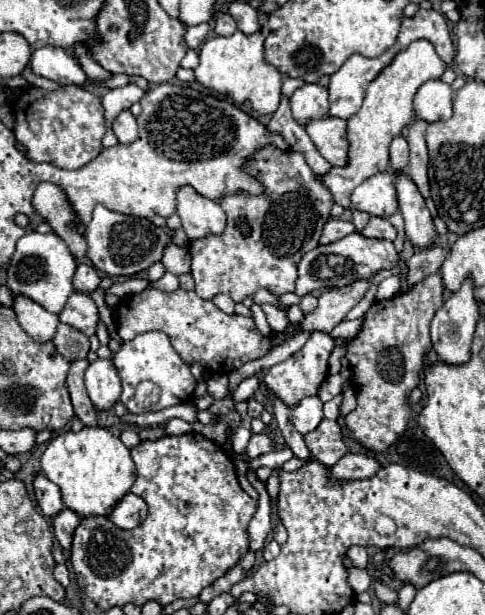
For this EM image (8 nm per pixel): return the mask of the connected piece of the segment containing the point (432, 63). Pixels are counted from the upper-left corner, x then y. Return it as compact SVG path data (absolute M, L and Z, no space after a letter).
M414 40L410 42L404 50L400 50L392 62L370 82L364 104L348 120L348 140L350 140L350 150L348 150L348 164L342 168L332 168L324 178L324 186L332 192L334 202L350 208L350 194L356 186L360 186L366 178L388 170L390 158L388 158L388 146L390 142L402 132L404 126L408 126L414 118L414 108L412 108L412 98L416 90L428 82L428 80L438 80L444 70L448 68L446 62L436 54L434 46L428 40Z

